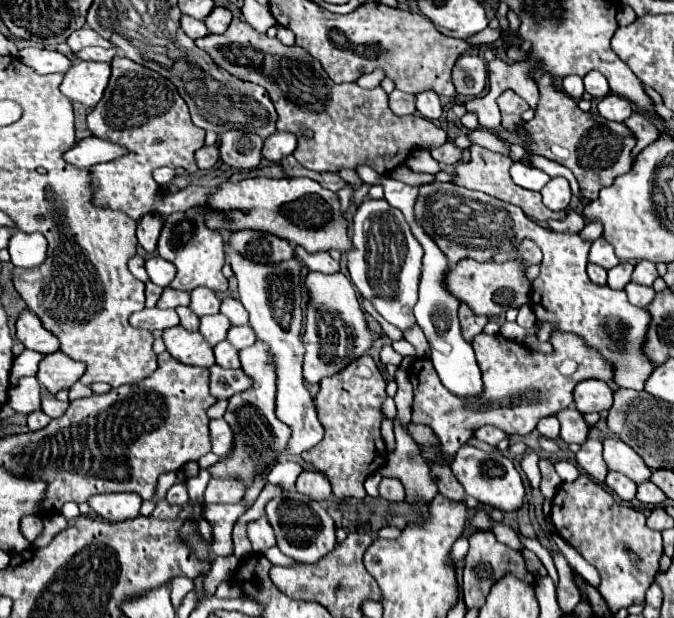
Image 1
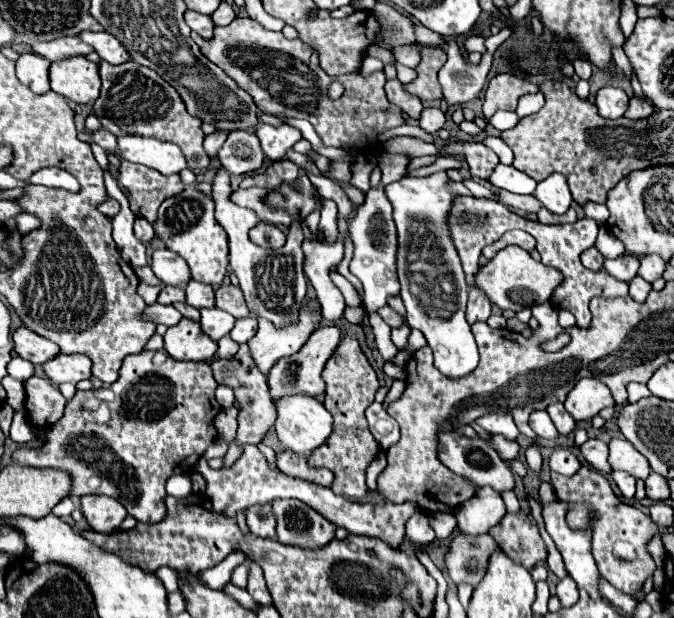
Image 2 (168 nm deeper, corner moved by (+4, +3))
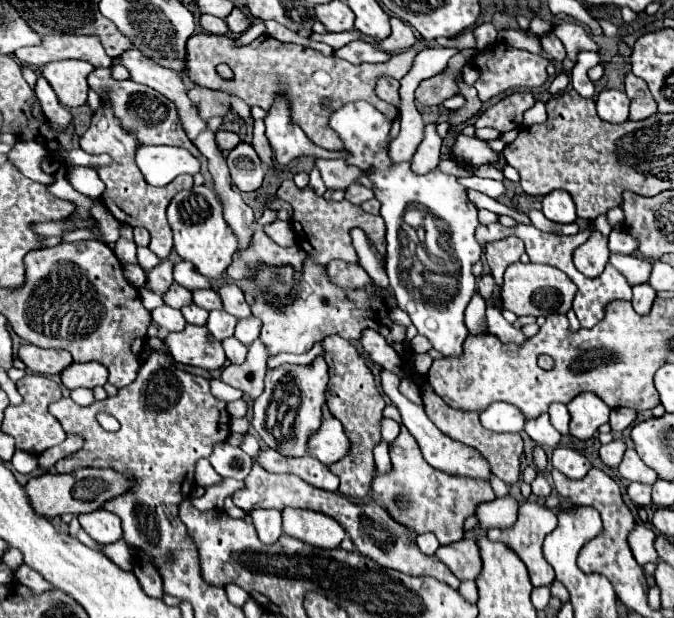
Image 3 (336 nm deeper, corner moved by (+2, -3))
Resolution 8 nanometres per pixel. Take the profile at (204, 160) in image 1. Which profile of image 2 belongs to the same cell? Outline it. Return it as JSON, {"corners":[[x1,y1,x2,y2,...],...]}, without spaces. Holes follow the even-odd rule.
{"corners":[[213,132,213,134,205,136,203,148,205,148,205,152,207,152,207,156,209,156,209,158,217,156,217,152,219,152,219,148,223,146,225,138,227,138,227,132]]}

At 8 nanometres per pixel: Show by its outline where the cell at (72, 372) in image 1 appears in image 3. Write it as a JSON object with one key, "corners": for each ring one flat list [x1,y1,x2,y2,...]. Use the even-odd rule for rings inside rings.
{"corners":[[75,362,63,370,61,380,69,390,103,386,107,382,107,368,103,364,97,364,97,362,87,362,87,364]]}

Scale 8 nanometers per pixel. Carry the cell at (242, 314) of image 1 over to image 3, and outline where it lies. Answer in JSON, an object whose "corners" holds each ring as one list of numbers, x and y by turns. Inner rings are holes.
{"corners":[[225,284,225,286,219,288,219,294,221,294,221,300,223,300,223,308,229,314,233,314,235,318,247,318,247,316,251,316,251,308,245,302,245,296,243,296,239,286]]}

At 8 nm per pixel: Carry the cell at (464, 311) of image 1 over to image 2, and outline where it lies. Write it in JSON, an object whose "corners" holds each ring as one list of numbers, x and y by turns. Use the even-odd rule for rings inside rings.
{"corners":[[471,288,467,302,467,322,473,324,477,320,487,320,491,316,491,302,477,288]]}

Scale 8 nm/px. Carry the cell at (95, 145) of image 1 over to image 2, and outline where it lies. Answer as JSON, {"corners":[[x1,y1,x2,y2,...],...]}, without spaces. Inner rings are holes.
{"corners":[[121,136,117,138,117,150,117,156,123,160,155,168,165,176,179,174,183,168,187,168,179,146,171,142,159,142,155,138,141,136]]}

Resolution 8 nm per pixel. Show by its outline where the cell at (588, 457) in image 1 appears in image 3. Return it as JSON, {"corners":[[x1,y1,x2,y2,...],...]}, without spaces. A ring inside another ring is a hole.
{"corners":[[613,440,613,442,605,444,605,446,601,446,599,454,601,454,601,460,603,460,607,466,617,468,619,462,621,462,621,458,623,458,623,454,625,454,625,450,627,450,627,446,625,446,623,440]]}

